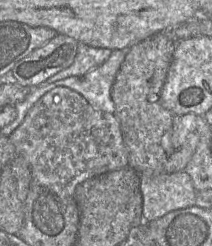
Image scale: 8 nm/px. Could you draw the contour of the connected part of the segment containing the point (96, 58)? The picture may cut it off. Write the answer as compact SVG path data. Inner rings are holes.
M78 42L77 53L73 63L69 67L54 74L40 85L54 83L71 76L84 75L90 70L102 65L109 58L111 53L112 50L109 48L97 48Z

